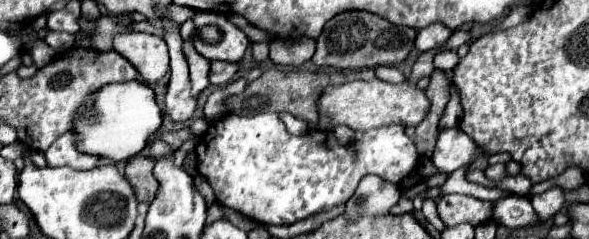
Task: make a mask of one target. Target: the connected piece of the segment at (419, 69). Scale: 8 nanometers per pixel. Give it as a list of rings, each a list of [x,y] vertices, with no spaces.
[[[428,51],[428,53],[422,53],[420,59],[414,63],[414,69],[412,69],[412,75],[408,79],[410,85],[416,85],[416,81],[420,77],[428,77],[432,74],[435,67],[433,65],[434,51]]]

